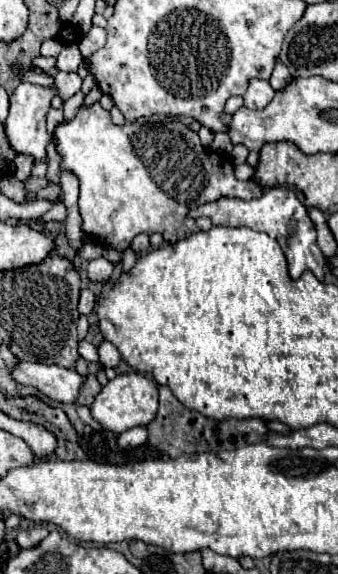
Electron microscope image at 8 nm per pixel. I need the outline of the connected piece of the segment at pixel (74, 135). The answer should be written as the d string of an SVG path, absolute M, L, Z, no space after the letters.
M97 102L89 108L81 106L71 122L55 128L53 136L63 158L61 168L75 172L81 182L79 212L83 230L115 250L129 248L137 234L159 232L165 242L177 242L187 236L183 220L191 208L225 196L253 200L263 194L259 184L239 182L233 176L231 162L203 148L199 136L179 120L115 126L109 112Z

